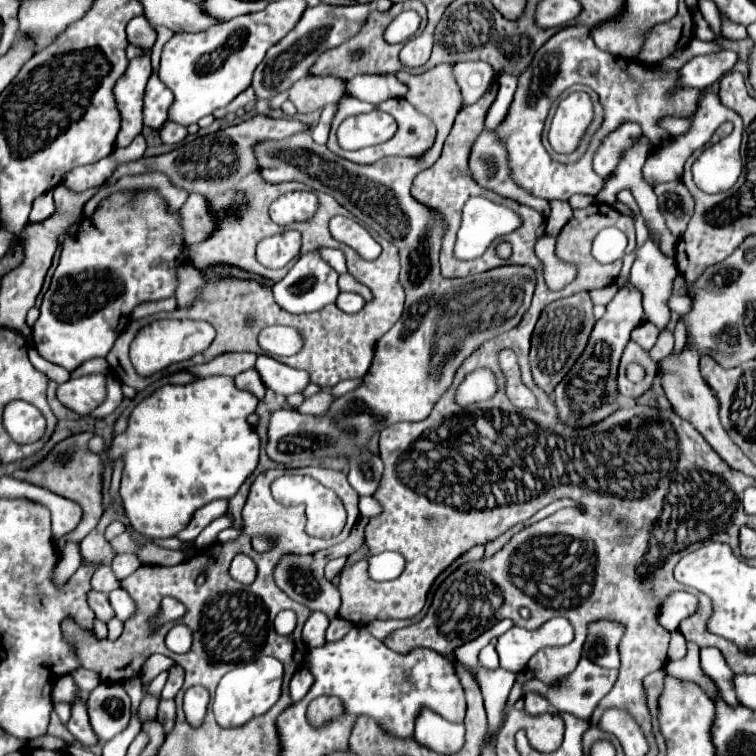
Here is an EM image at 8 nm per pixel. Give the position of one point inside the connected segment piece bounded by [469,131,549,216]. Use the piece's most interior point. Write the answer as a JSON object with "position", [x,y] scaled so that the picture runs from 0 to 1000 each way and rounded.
{"position":[646,213]}

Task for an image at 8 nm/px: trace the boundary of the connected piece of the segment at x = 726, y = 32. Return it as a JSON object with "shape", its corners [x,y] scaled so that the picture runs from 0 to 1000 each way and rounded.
{"shape":[[[956,21],[954,26],[956,26],[956,48],[959,48],[959,50],[964,50],[964,53],[983,53],[983,50],[988,48],[985,34],[970,32],[970,29],[964,29],[959,21]]]}

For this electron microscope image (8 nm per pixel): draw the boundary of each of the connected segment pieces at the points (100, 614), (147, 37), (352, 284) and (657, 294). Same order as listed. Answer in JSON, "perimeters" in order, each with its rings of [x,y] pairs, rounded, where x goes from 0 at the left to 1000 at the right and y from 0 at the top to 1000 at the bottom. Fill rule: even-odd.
{"perimeters":[[[[126,780],[118,783],[118,802],[123,804],[128,820],[134,820],[139,825],[152,815],[149,804],[147,804],[147,799],[142,794],[142,786],[134,786],[134,783],[126,783]]],[[[179,21],[179,24],[168,32],[168,48],[171,48],[171,56],[173,56],[173,58],[187,61],[187,63],[192,63],[192,66],[200,66],[208,45],[205,45],[202,34],[197,34],[197,29],[192,26],[192,21]]],[[[451,362],[451,365],[448,365],[448,381],[451,381],[451,386],[472,386],[472,389],[478,389],[478,392],[485,394],[485,397],[493,394],[493,389],[485,384],[485,378],[475,376],[475,373],[472,373],[467,365],[462,365],[462,362]]],[[[856,317],[845,331],[843,331],[843,341],[835,352],[835,360],[832,360],[832,373],[840,376],[848,386],[851,386],[851,407],[853,407],[853,421],[858,426],[864,426],[872,437],[877,437],[885,423],[888,423],[888,410],[885,410],[885,394],[888,394],[888,378],[890,378],[890,370],[896,368],[898,357],[896,357],[896,349],[890,341],[874,336],[874,331],[861,320]]]]}

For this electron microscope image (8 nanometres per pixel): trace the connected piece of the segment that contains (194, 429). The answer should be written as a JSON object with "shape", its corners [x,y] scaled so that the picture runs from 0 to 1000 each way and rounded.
{"shape":[[[303,497],[263,500],[247,511],[218,511],[213,521],[192,526],[173,548],[171,566],[149,579],[144,606],[163,606],[160,659],[173,696],[197,712],[229,712],[255,685],[255,677],[279,661],[308,659],[324,632],[337,622],[343,608],[343,577],[327,561],[327,550],[337,545],[340,526],[324,516],[313,516]]]}

